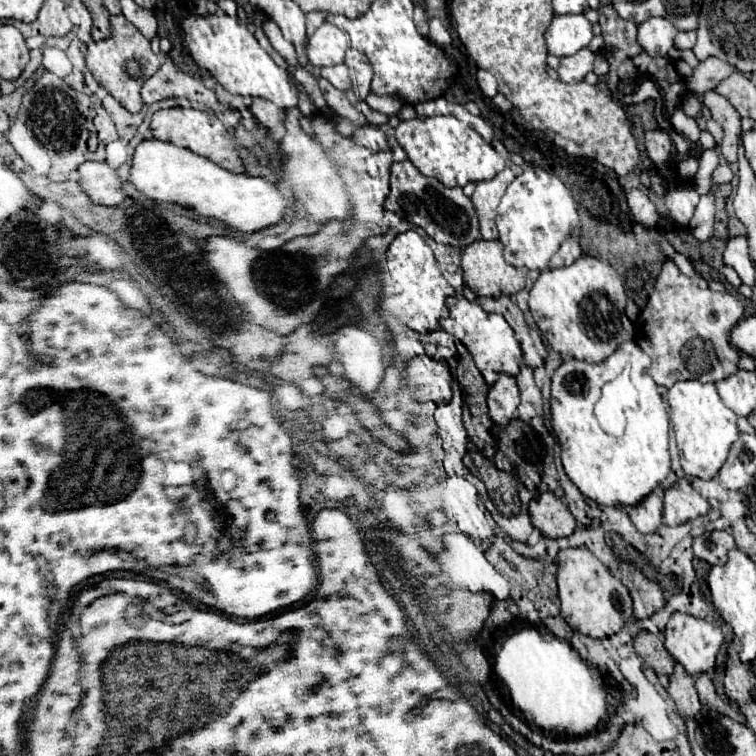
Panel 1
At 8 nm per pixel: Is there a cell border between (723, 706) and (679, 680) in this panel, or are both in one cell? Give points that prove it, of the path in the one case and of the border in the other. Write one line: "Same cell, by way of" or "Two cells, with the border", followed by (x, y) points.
Two cells, with the border (694, 676), (694, 684), (697, 688), (697, 693), (703, 710)

